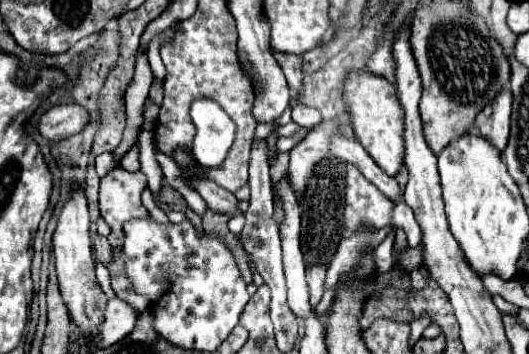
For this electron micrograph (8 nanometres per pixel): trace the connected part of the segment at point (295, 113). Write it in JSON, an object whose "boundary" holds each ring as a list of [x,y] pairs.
{"boundary":[[[294,106],[292,108],[292,120],[298,124],[298,126],[316,126],[322,118],[320,118],[320,112],[316,108],[308,108],[308,106]]]}

